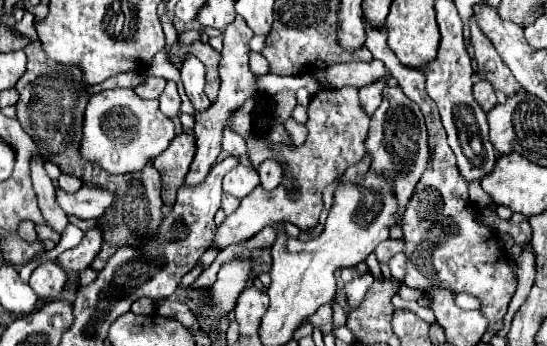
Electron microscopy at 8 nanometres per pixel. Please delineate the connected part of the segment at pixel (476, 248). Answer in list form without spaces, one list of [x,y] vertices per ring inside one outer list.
[[[364,18],[364,30],[366,30],[364,46],[372,52],[374,58],[382,60],[384,66],[390,68],[390,74],[398,80],[404,94],[420,106],[430,134],[430,154],[432,154],[430,164],[422,174],[422,180],[414,190],[414,200],[410,200],[402,218],[402,230],[406,242],[404,252],[408,256],[404,282],[424,292],[432,286],[442,286],[452,290],[454,294],[460,292],[472,294],[480,300],[480,312],[482,316],[486,316],[488,326],[494,326],[504,318],[508,302],[516,290],[518,278],[514,266],[508,260],[506,250],[504,248],[500,250],[498,238],[492,232],[492,228],[484,226],[478,220],[478,208],[468,198],[468,182],[460,174],[456,166],[456,156],[446,142],[446,130],[442,128],[438,108],[424,90],[422,72],[410,72],[410,68],[402,68],[402,64],[394,60],[394,52],[390,52],[386,44],[386,32],[378,32],[366,18]]]

